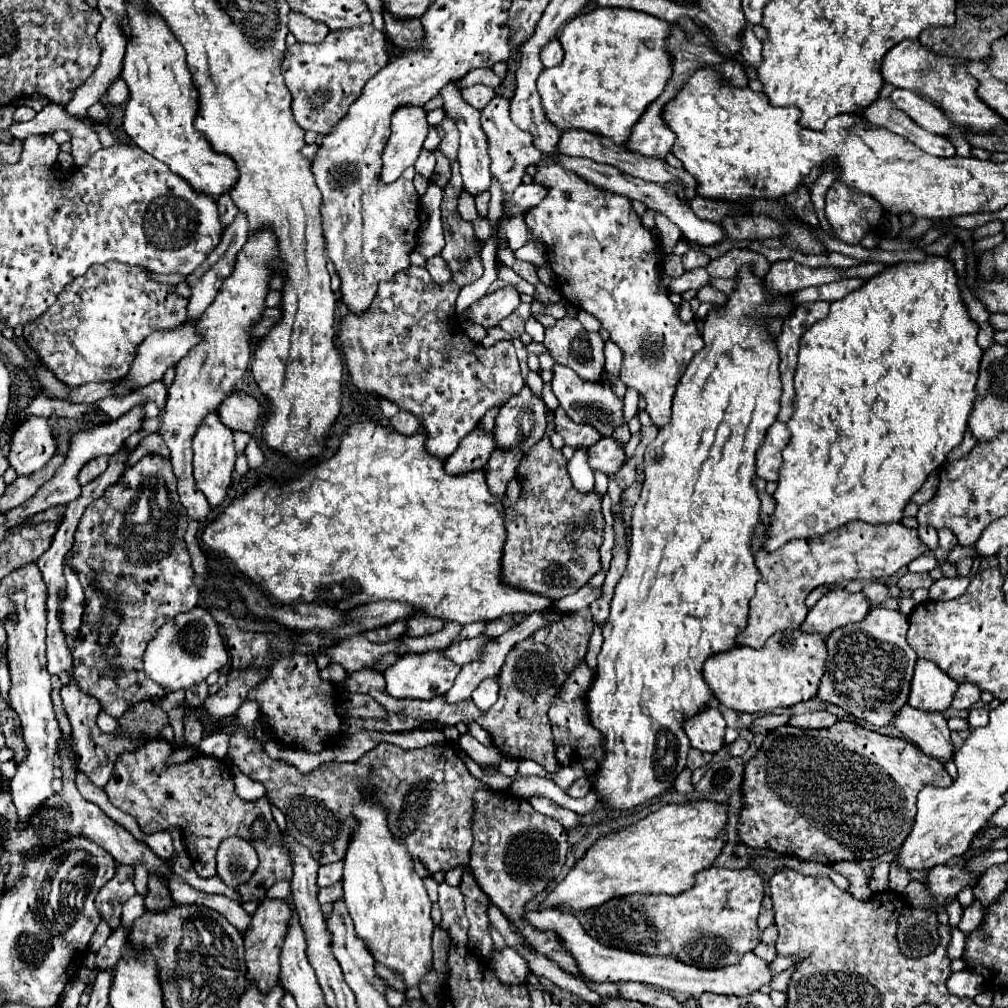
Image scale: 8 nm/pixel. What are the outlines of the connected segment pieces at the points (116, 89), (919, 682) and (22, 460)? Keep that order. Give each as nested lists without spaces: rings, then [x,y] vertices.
[[[118,79],[118,81],[112,83],[112,87],[108,89],[108,93],[104,95],[102,103],[104,105],[120,105],[126,99],[128,99],[128,87],[126,87],[126,83],[122,79]]]
[[[918,659],[908,705],[928,713],[944,713],[950,707],[956,689],[958,683],[948,675],[944,675],[940,667]]]
[[[22,415],[20,423],[12,431],[8,463],[16,475],[28,475],[38,471],[52,459],[56,445],[46,417]]]

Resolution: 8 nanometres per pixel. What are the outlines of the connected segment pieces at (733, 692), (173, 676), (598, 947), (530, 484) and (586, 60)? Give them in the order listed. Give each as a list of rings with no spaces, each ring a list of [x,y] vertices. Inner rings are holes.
[[[802,629],[776,631],[760,649],[752,647],[736,647],[734,651],[726,651],[724,655],[714,655],[704,663],[704,679],[710,685],[714,697],[720,705],[740,711],[740,713],[768,713],[778,707],[792,707],[800,701],[808,701],[816,697],[820,679],[826,669],[826,639],[818,633],[804,633]]]
[[[194,607],[160,627],[152,645],[148,645],[148,651],[144,653],[144,673],[166,687],[168,693],[188,689],[190,685],[204,681],[212,671],[220,671],[226,663],[226,643],[218,631],[218,623],[204,607]]]
[[[544,909],[544,911],[530,911],[526,913],[526,921],[534,925],[536,929],[556,929],[558,937],[562,939],[564,947],[570,955],[574,955],[574,961],[582,973],[582,977],[590,981],[638,981],[646,985],[656,985],[660,989],[686,993],[688,997],[698,998],[703,992],[712,992],[722,995],[745,996],[758,991],[762,985],[768,985],[772,981],[770,963],[756,957],[754,953],[746,953],[738,965],[730,965],[724,969],[698,969],[686,963],[678,963],[676,959],[668,957],[644,957],[630,951],[616,951],[614,947],[606,947],[592,939],[588,933],[584,933],[584,927],[576,919],[574,913],[562,911],[562,909]]]
[[[544,435],[524,457],[522,461],[518,463],[518,469],[516,469],[516,479],[522,487],[522,493],[520,493],[520,499],[516,503],[510,503],[508,499],[504,499],[504,523],[506,523],[506,533],[508,533],[508,539],[506,539],[506,545],[504,545],[504,559],[502,559],[502,579],[508,583],[508,585],[514,585],[514,587],[520,587],[520,589],[528,589],[532,593],[540,593],[540,595],[546,595],[550,599],[562,599],[570,593],[576,593],[580,587],[584,587],[598,571],[602,571],[602,563],[600,563],[600,553],[598,553],[598,529],[596,525],[600,525],[596,519],[602,519],[602,541],[604,541],[604,527],[606,527],[606,521],[604,521],[604,515],[602,515],[602,499],[596,491],[590,491],[590,493],[580,493],[576,491],[576,487],[572,485],[572,479],[568,475],[568,469],[566,469],[566,457],[562,455],[562,451],[556,451],[552,445],[550,445],[550,439],[548,435]]]
[[[596,7],[588,15],[576,15],[564,25],[558,37],[564,49],[564,61],[538,75],[536,85],[546,119],[560,131],[582,129],[594,135],[610,137],[618,145],[626,143],[632,127],[638,123],[648,105],[662,95],[668,79],[672,77],[672,61],[668,59],[668,51],[664,51],[664,35],[668,35],[668,23],[642,11]],[[644,41],[654,41],[654,49],[648,49]]]

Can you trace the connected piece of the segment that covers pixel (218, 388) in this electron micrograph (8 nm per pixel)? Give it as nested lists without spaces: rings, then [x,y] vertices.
[[[262,229],[250,233],[246,245],[236,257],[234,273],[220,287],[214,303],[204,311],[198,321],[198,331],[204,337],[202,343],[190,349],[190,353],[178,361],[176,377],[168,389],[166,405],[162,417],[162,425],[158,429],[160,437],[170,449],[170,461],[174,467],[174,475],[178,479],[178,495],[180,503],[186,509],[190,521],[206,521],[210,507],[204,495],[196,489],[192,477],[192,437],[196,435],[202,419],[216,409],[216,403],[234,389],[234,385],[242,379],[250,365],[250,335],[248,329],[260,319],[264,307],[264,299],[268,293],[268,281],[272,271],[268,269],[268,261],[274,261],[278,253],[276,237],[272,231]]]

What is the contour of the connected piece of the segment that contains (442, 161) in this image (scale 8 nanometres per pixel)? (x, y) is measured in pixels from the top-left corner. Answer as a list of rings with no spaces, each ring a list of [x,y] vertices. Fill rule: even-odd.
[[[436,149],[434,151],[434,155],[436,155],[436,169],[434,169],[434,183],[438,185],[438,187],[446,187],[448,185],[448,181],[450,181],[450,177],[452,177],[452,159],[448,159],[446,155],[442,155],[440,153],[440,149]]]

